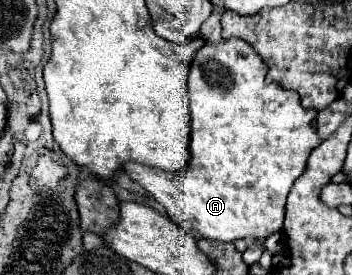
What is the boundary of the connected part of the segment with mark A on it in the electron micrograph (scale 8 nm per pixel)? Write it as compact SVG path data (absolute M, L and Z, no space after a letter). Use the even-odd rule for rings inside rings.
M241 39L207 43L201 47L189 67L189 99L191 99L191 163L187 173L167 173L157 167L127 163L125 173L137 181L153 199L157 199L167 215L185 227L201 233L205 239L237 241L267 239L283 229L285 199L295 179L307 169L309 153L319 147L321 137L311 125L313 109L299 105L295 91L281 85L265 83L267 65L255 49Z

